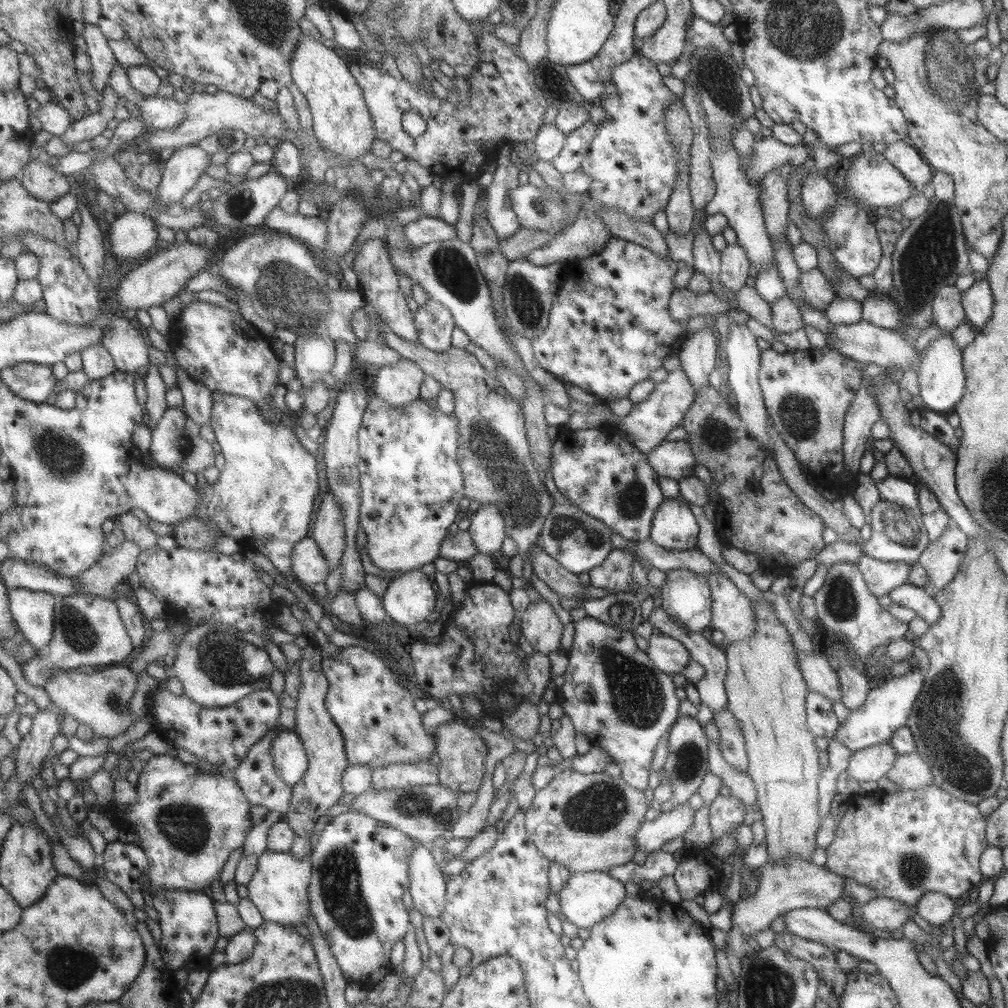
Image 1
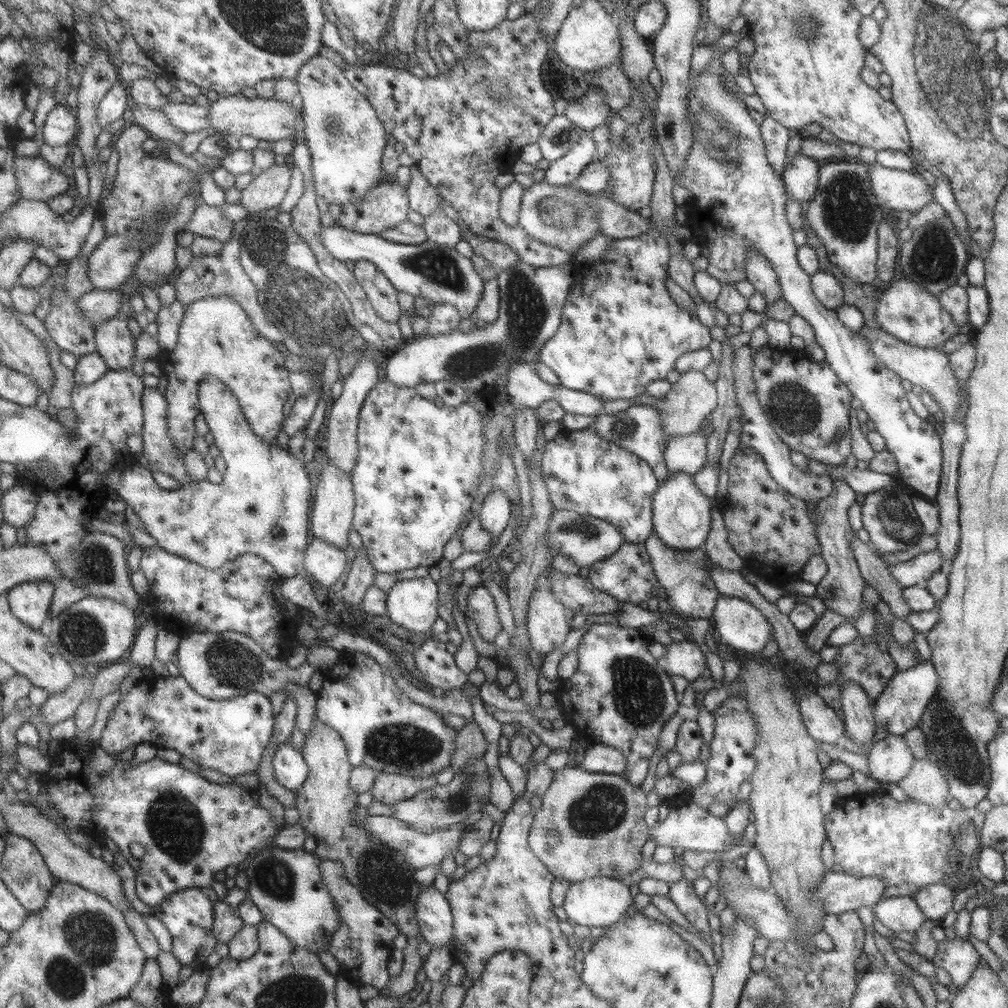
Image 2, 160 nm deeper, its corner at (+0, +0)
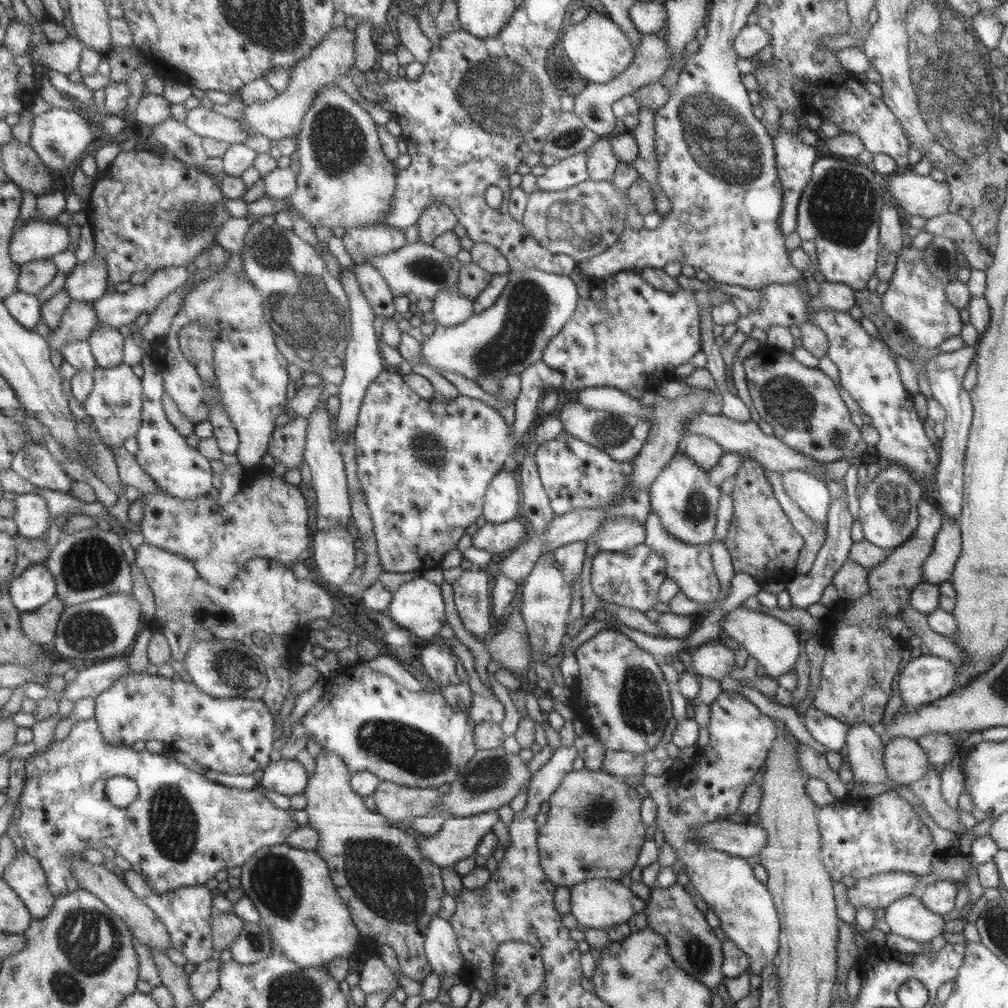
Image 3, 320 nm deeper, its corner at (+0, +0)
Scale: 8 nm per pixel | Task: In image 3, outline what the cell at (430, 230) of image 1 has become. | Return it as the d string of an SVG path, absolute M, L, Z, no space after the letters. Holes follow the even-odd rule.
M383 222L346 230L342 240L355 266L365 263L372 254L387 254L407 245L403 231Z

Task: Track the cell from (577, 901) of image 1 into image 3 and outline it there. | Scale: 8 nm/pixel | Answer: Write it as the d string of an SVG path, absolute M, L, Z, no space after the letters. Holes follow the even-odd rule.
M604 878L587 879L570 887L570 913L578 925L587 928L606 930L617 924L623 924L634 914L641 913L645 901L635 896L623 880Z

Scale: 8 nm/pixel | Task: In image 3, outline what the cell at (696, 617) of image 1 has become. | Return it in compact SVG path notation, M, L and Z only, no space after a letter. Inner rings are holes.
M653 509L648 510L642 525L645 527L646 532L643 543L650 546L658 555L664 558L665 576L671 578L677 584L679 593L687 596L689 600L697 602L702 609L707 604L713 604L713 602L722 598L717 578L713 572L711 551L708 543L692 545L678 541L662 527L660 518Z

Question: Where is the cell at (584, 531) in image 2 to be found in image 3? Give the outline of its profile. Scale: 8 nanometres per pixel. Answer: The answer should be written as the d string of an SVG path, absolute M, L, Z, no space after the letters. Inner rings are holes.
M626 516L607 518L584 543L594 542L599 551L623 551L644 542L645 527Z

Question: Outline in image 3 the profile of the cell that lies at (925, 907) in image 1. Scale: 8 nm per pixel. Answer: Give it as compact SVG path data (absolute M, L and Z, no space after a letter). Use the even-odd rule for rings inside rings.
M941 879L927 884L921 889L918 897L927 910L946 917L947 913L953 909L957 889L957 884Z

